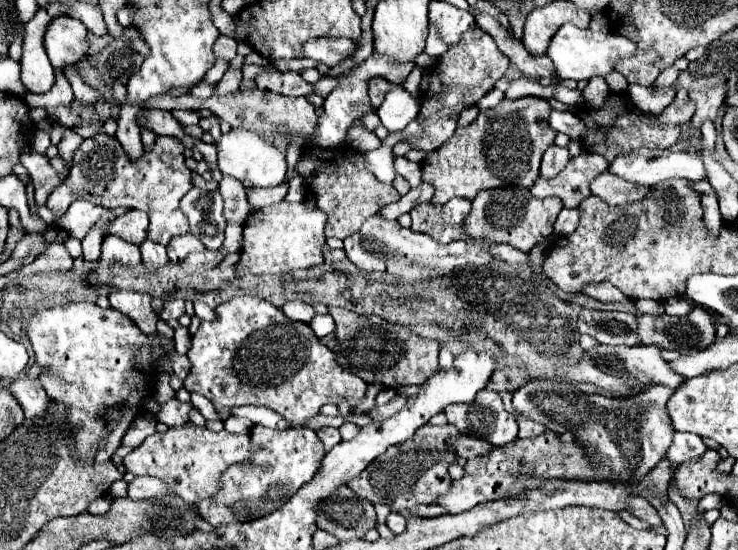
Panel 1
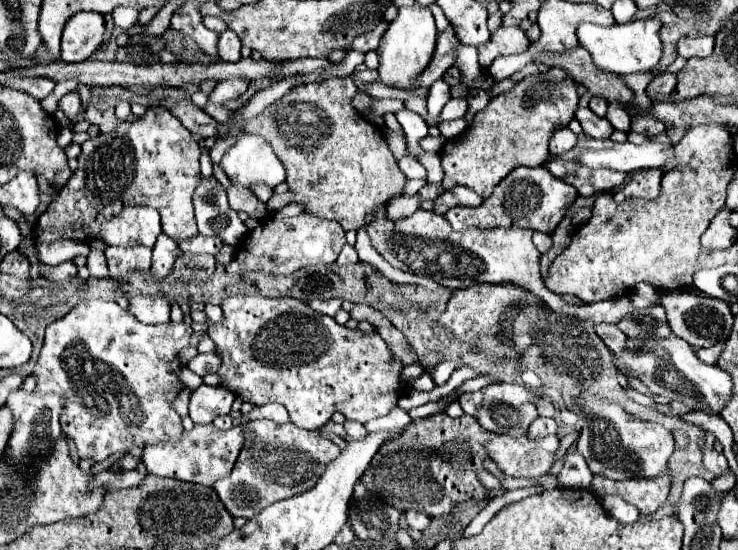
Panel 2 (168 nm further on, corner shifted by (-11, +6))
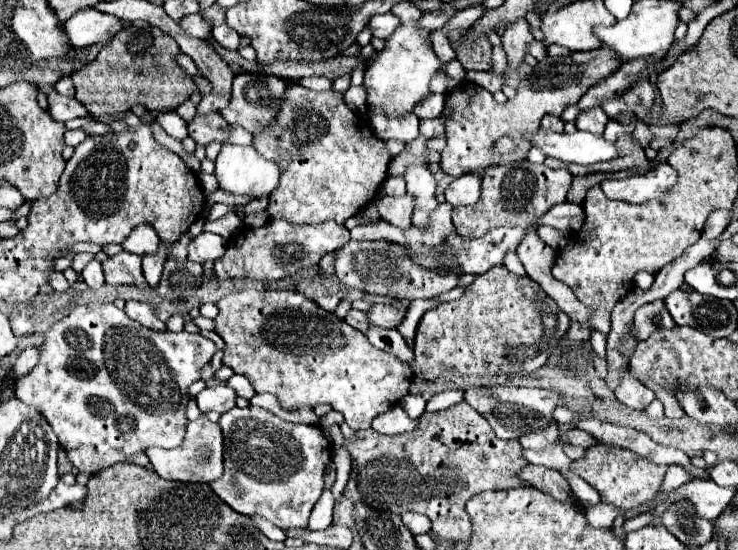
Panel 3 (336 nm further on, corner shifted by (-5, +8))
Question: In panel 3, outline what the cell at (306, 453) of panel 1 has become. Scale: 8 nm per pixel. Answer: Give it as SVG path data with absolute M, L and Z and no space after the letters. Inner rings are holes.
M256 406L232 408L220 416L218 424L224 434L224 474L210 484L212 490L238 514L264 516L284 532L290 528L308 528L312 506L324 488L324 468L330 462L330 442L322 436L320 428L284 422L276 414Z

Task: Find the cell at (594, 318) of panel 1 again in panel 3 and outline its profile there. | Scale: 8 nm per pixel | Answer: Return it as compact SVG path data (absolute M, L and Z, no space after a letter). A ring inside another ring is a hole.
M656 300L656 302L644 304L642 308L636 310L630 332L638 340L646 340L652 332L656 332L660 328L674 328L674 326L676 324L674 324L672 316L666 312L666 306L662 304L662 300Z

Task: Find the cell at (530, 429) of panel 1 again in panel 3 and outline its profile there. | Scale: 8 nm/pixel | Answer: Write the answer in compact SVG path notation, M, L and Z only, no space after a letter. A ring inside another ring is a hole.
M548 424L544 430L538 430L538 432L530 432L530 434L524 434L520 438L520 444L524 448L530 448L530 450L544 450L546 446L554 444L558 440L560 432L558 432L558 426L556 424Z

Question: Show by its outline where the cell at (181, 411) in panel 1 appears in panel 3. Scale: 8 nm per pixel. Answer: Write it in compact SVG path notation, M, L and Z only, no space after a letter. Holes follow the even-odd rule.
M220 384L220 386L206 386L198 396L196 396L196 404L200 408L200 412L218 412L224 414L226 410L236 406L236 392L228 386L228 384Z

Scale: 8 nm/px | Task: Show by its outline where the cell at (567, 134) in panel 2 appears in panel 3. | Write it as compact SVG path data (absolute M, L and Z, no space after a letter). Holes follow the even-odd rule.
M544 116L540 126L546 130L552 130L552 132L558 132L558 134L564 132L564 122L562 122L562 118L556 118L556 116Z

